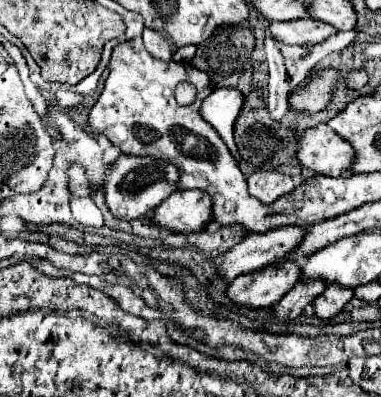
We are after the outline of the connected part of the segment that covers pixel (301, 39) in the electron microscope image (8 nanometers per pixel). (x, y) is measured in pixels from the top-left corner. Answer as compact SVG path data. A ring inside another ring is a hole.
M294 19L294 21L280 21L270 23L270 31L282 43L290 45L318 45L324 43L330 35L338 33L332 25L316 21L316 19Z

